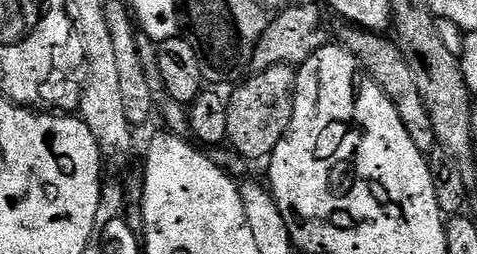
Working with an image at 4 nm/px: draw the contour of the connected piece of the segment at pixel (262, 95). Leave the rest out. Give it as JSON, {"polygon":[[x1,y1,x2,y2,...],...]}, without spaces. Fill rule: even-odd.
{"polygon":[[290,64,256,72,227,100,227,140,247,160,266,161,291,126,296,69]]}

